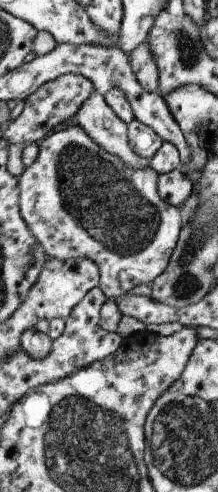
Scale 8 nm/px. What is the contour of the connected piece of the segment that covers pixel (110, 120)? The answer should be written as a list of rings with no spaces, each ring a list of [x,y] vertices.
[[[95,90],[87,100],[83,100],[73,119],[99,148],[117,156],[117,160],[121,160],[126,168],[141,170],[148,167],[147,160],[142,160],[129,147],[126,125],[115,117],[103,96]]]

